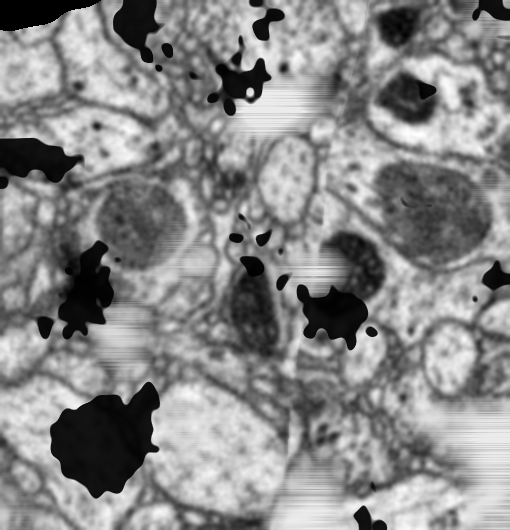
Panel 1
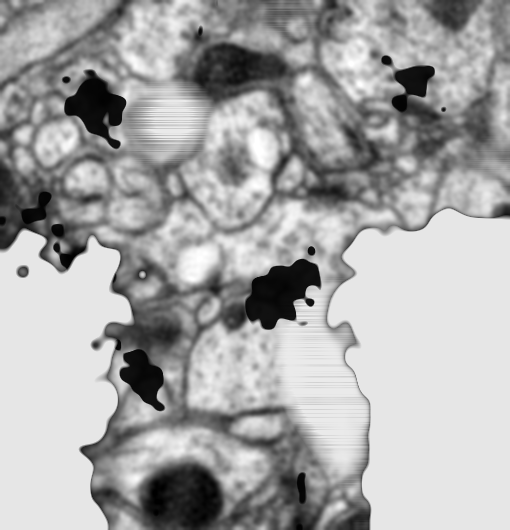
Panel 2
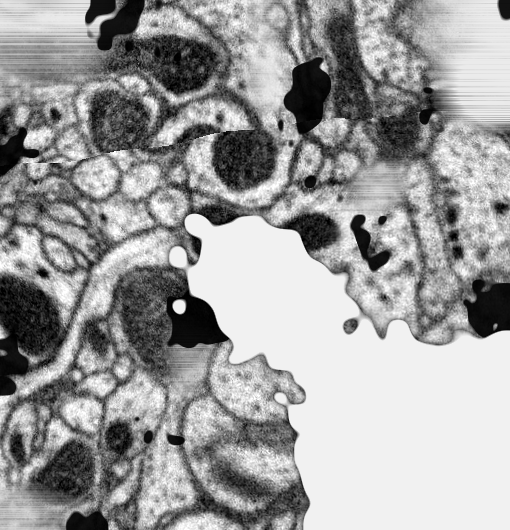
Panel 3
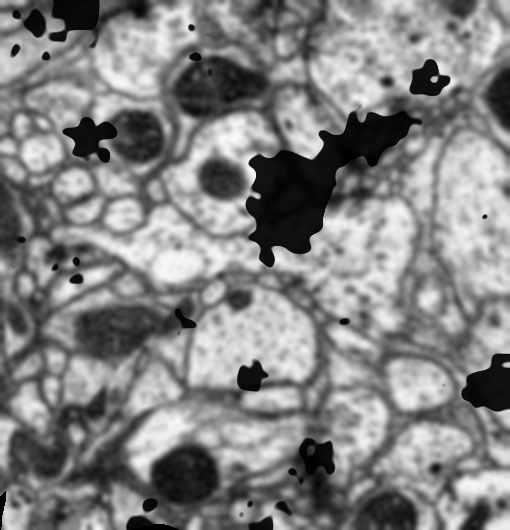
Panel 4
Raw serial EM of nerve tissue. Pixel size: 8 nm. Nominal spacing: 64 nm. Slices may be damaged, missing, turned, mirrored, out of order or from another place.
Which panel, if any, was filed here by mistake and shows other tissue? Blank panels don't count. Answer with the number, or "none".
1

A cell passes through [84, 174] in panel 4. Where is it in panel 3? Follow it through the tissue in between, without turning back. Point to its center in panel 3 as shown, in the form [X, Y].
[99, 177]

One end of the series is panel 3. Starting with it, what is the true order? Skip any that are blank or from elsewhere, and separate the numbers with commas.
3, 4, 2

